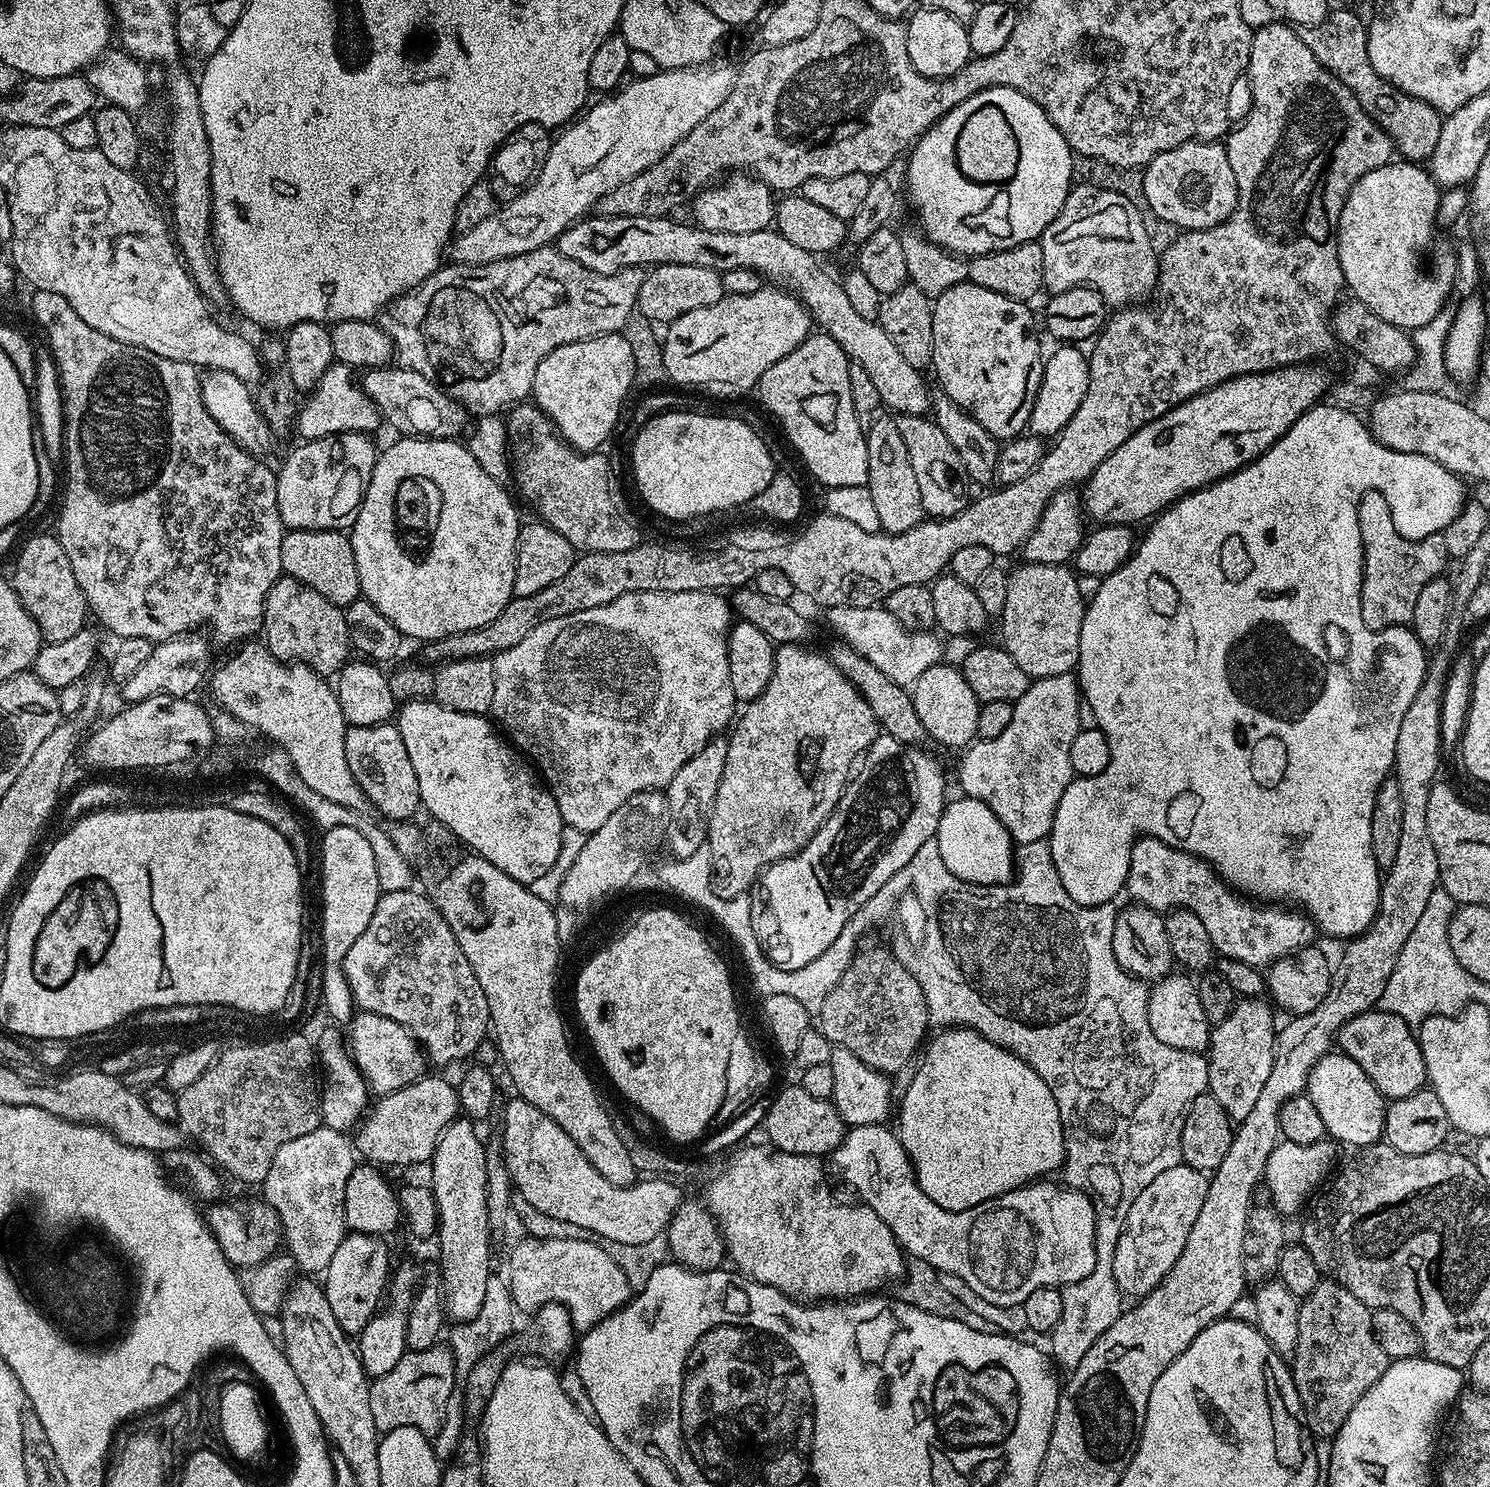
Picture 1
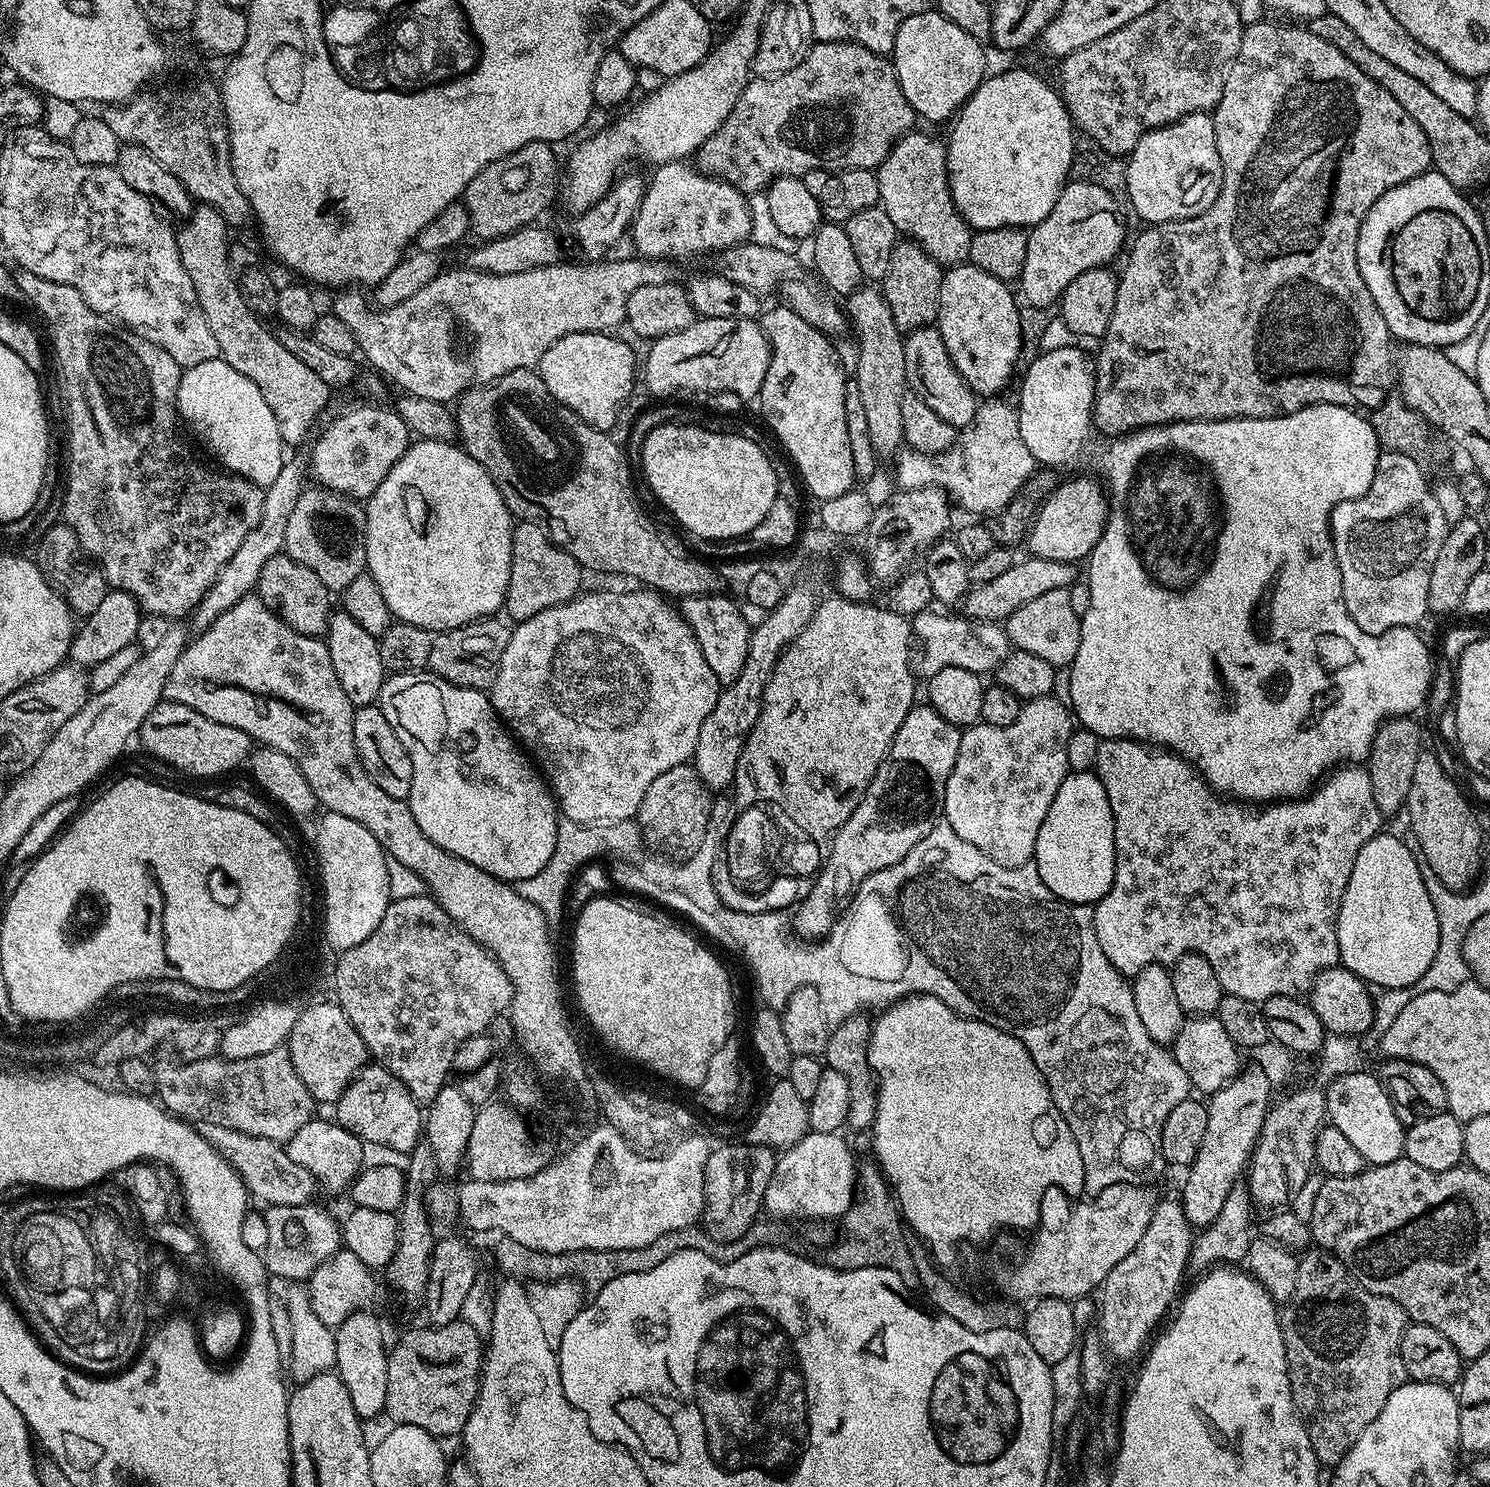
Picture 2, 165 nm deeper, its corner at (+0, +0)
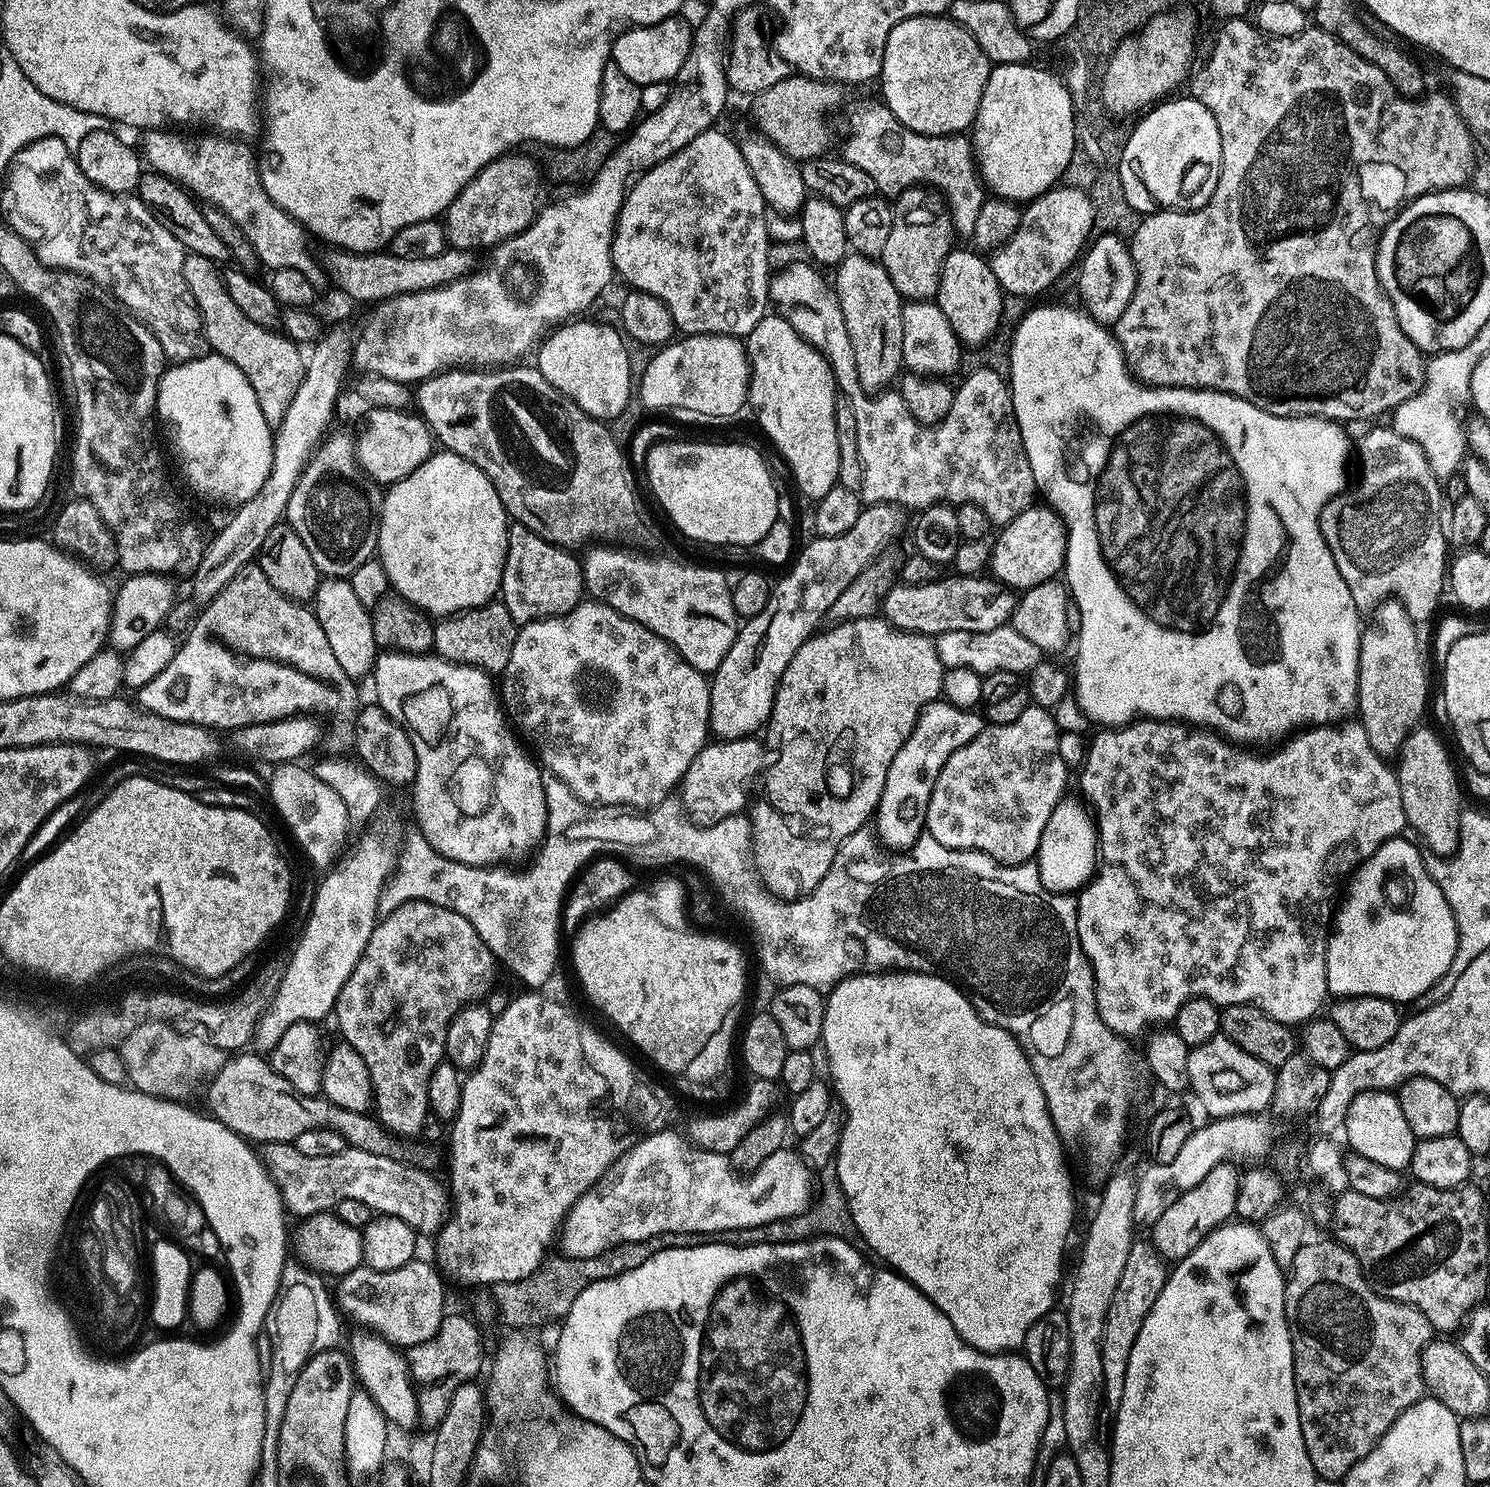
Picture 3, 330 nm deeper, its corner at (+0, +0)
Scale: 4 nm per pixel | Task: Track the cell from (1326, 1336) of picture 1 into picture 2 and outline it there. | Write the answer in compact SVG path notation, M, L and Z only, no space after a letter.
M1313 1247L1305 1251L1299 1261L1294 1294L1283 1305L1280 1316L1290 1390L1317 1464L1335 1466L1346 1458L1354 1442L1358 1442L1362 1430L1366 1430L1366 1426L1382 1414L1386 1398L1390 1398L1390 1394L1394 1394L1394 1390L1408 1380L1406 1366L1402 1366L1402 1334L1410 1321L1398 1302L1366 1290L1339 1258L1331 1256L1323 1248Z

